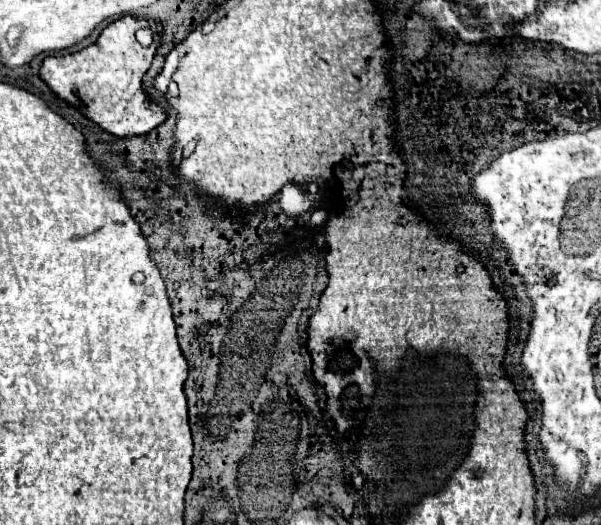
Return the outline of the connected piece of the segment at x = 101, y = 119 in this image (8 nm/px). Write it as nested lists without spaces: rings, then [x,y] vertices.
[[[133,17],[113,21],[103,29],[93,45],[69,55],[45,57],[39,67],[39,77],[59,99],[75,101],[77,97],[81,105],[89,109],[93,123],[97,123],[97,127],[105,133],[111,133],[115,137],[135,137],[149,133],[165,119],[165,113],[157,105],[149,103],[141,91],[141,79],[151,67],[151,59],[159,45],[159,37],[153,39],[149,47],[141,47],[135,41],[135,31],[143,25],[155,27],[153,21],[147,23]]]

